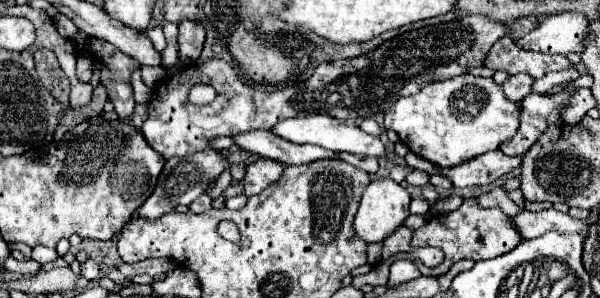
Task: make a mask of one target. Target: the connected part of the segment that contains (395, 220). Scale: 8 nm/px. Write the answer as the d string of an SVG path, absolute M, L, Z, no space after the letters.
M377 178L377 180L373 180L365 188L361 204L359 204L359 210L355 214L353 228L355 228L357 236L363 238L367 244L383 242L409 216L409 202L411 202L411 194L401 184L393 182L391 178Z

